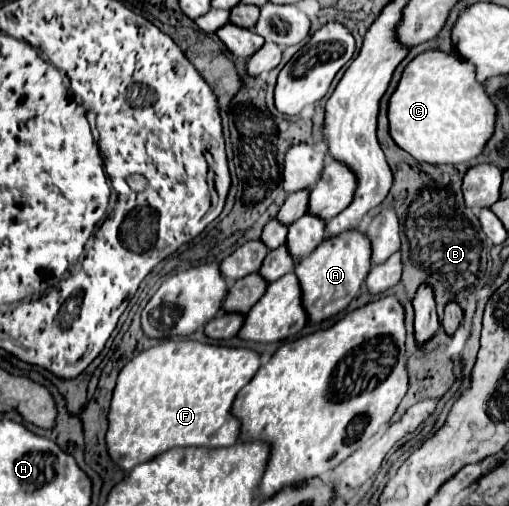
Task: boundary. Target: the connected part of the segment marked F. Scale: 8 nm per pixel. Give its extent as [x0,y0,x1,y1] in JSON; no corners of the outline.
[107,338,259,474]

